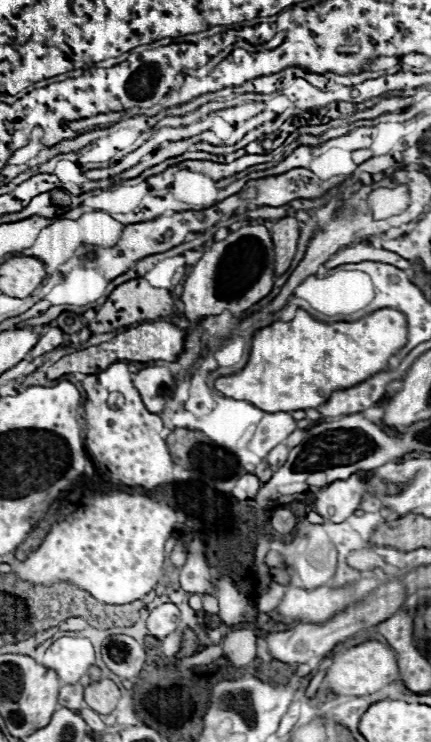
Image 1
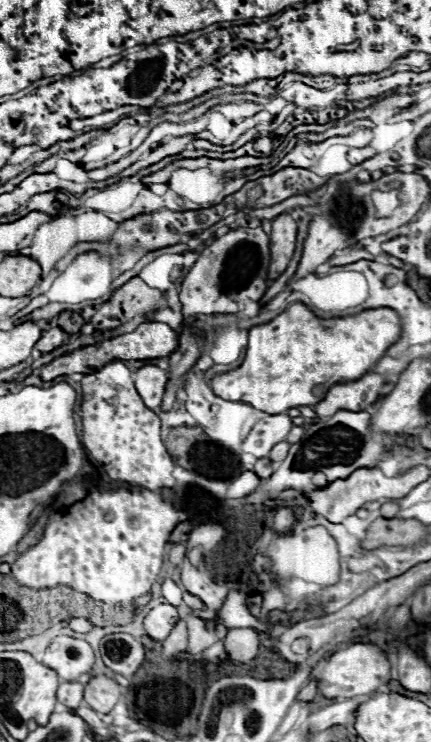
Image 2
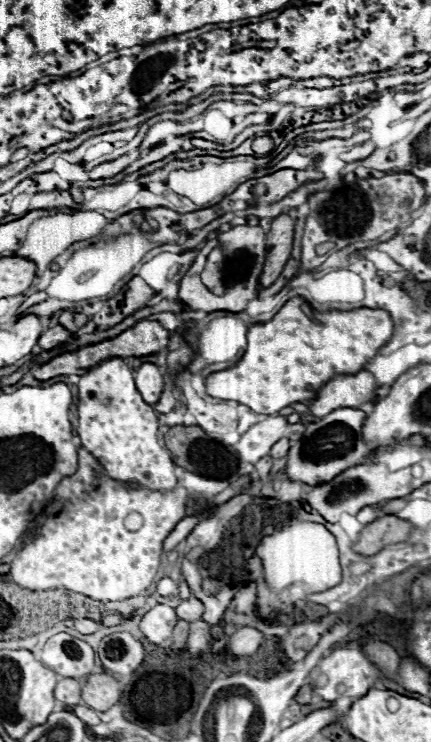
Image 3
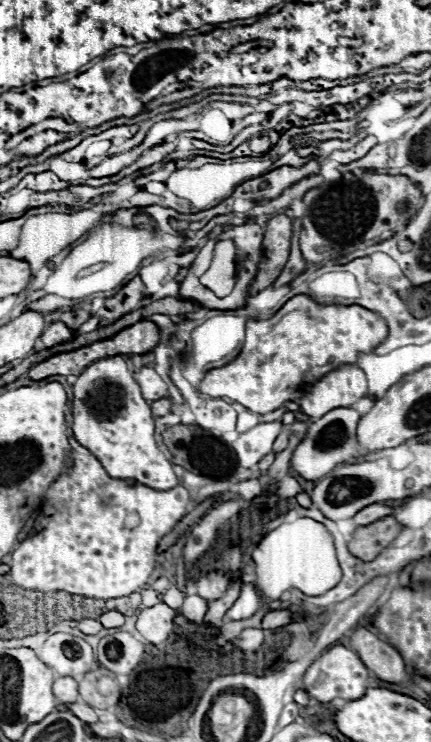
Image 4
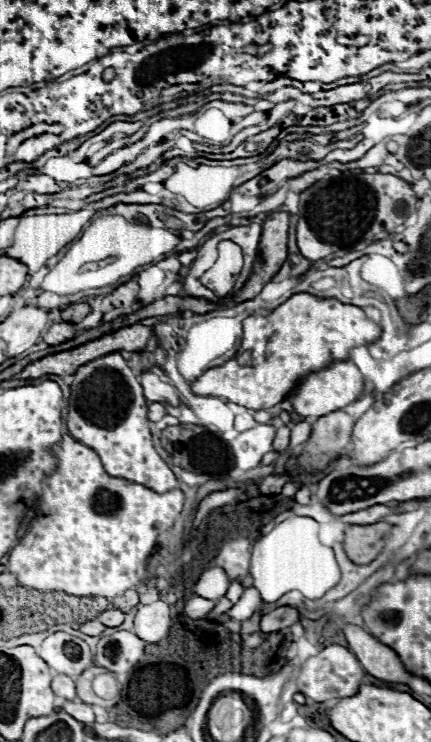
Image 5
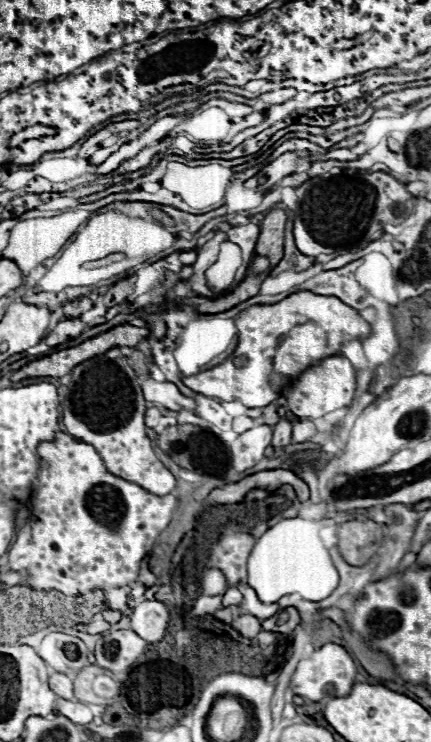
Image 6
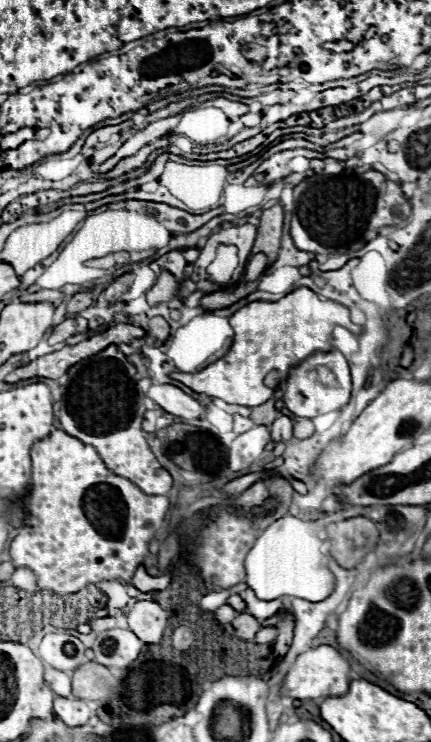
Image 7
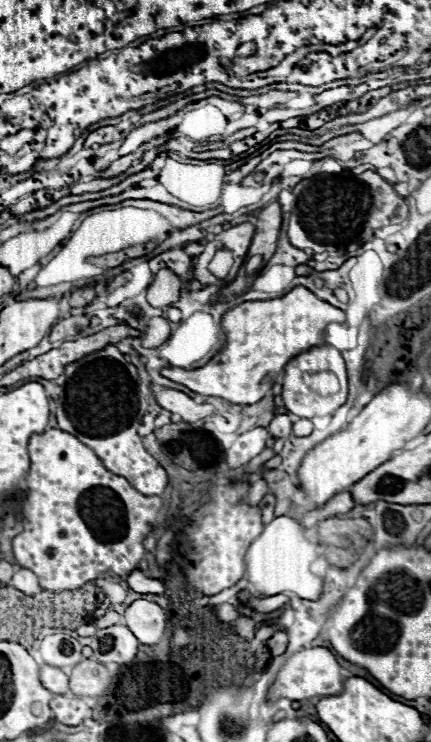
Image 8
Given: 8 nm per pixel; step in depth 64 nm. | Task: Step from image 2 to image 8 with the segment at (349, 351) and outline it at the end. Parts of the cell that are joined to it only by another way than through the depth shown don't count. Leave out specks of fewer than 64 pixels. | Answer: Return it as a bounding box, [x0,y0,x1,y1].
[160,288,346,404]

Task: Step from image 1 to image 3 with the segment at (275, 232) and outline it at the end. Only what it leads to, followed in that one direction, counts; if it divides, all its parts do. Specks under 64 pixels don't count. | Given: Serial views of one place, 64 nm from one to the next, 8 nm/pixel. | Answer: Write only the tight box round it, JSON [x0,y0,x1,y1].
[260,214,294,288]

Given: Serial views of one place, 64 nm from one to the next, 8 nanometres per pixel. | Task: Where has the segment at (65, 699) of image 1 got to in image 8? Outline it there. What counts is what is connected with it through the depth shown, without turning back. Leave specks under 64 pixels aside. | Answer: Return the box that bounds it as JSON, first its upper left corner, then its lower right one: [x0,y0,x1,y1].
[40,664,68,694]

